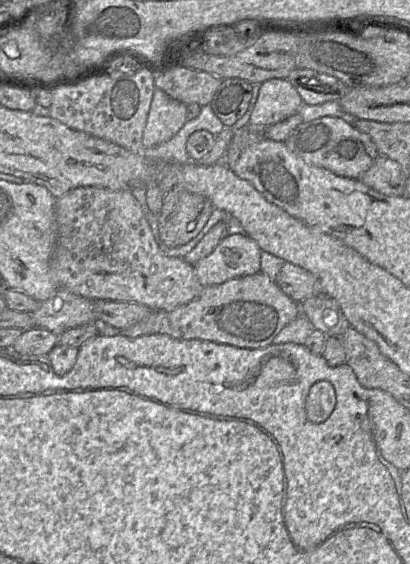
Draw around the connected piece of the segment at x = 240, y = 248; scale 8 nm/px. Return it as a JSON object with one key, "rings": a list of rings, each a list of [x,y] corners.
{"rings":[[[243,234],[225,237],[206,257],[193,265],[198,281],[205,287],[260,272],[261,249]]]}

